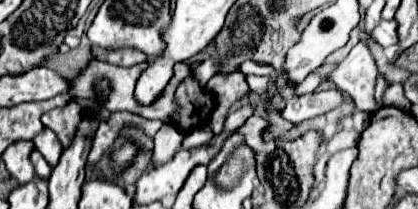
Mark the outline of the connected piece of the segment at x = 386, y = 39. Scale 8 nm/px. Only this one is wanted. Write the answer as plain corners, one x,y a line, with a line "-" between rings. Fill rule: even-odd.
381,20
375,28
373,28
373,32
371,32
371,38
377,42
377,44
381,44
383,48
389,48
389,46
393,46
395,44
395,40
397,40
397,32
395,32
395,22
391,20
391,22
387,22
387,20

